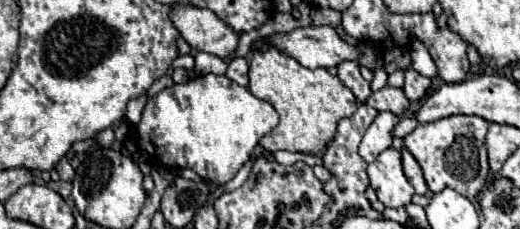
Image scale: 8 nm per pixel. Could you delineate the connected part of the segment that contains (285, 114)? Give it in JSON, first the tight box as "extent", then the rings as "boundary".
{"extent":[250,48,356,154],"boundary":[[[268,48],[264,52],[254,52],[250,62],[250,92],[256,98],[270,102],[280,114],[280,124],[266,136],[260,144],[270,150],[288,150],[318,154],[326,150],[326,144],[334,138],[336,126],[342,118],[348,118],[356,112],[356,96],[350,88],[342,84],[338,76],[332,76],[326,68],[304,68],[292,56],[280,52],[278,48]]]}

